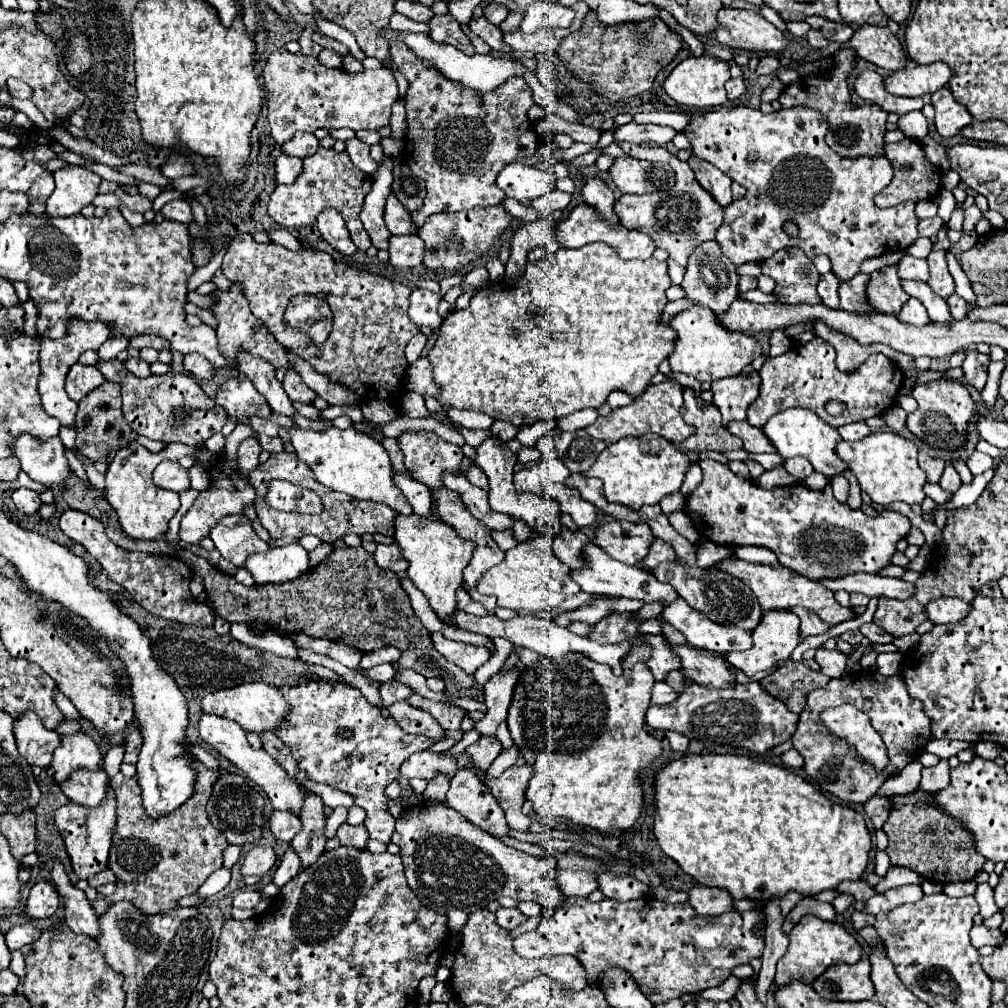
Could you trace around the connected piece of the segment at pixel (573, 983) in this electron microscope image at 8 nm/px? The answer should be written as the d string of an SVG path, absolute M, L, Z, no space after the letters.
M477 910L469 914L467 924L463 928L463 938L455 954L455 962L451 966L451 988L453 996L463 1002L465 1006L471 1006L475 1002L497 1006L501 1004L509 992L515 986L525 984L527 980L535 978L537 974L547 974L553 980L557 980L565 990L577 992L587 986L585 970L577 962L577 958L571 955L553 956L545 959L525 959L517 956L513 950L513 938L507 928L501 928L495 922L495 913L489 910Z

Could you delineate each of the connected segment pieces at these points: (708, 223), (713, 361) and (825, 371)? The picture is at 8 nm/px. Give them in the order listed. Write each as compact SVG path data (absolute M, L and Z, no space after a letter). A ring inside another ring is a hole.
M621 144L625 152L639 160L661 160L675 168L677 182L667 192L651 192L651 194L623 194L615 202L615 212L621 218L621 224L627 230L641 230L643 234L649 234L657 248L663 248L669 252L669 258L675 260L679 266L687 266L689 254L707 240L715 240L715 232L723 222L725 208L715 202L715 198L705 192L701 184L697 184L697 178L687 162L681 162L675 154L661 146L637 146L637 144Z
M693 304L691 308L675 314L669 322L669 326L675 330L675 350L669 354L669 364L673 372L683 372L687 376L693 376L699 382L713 382L727 376L737 376L747 364L751 364L757 356L761 356L761 346L751 336L745 336L741 332L731 332L719 326L721 322L715 318L715 314L701 306Z
M815 336L811 342L803 346L793 346L783 356L767 358L759 374L761 374L761 394L747 408L747 422L757 428L761 428L773 414L785 408L807 408L819 414L833 428L867 420L891 408L903 386L903 372L893 360L885 358L883 354L871 354L855 372L837 370L833 346L819 336ZM827 400L845 402L847 404L845 412L839 416L829 416L823 408Z

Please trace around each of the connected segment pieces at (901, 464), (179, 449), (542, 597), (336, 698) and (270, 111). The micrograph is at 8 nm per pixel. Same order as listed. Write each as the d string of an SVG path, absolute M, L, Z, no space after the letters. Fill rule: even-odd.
M871 432L869 436L865 436L863 440L857 440L857 442L841 440L835 448L835 454L847 464L847 468L855 474L861 490L867 492L875 504L889 506L891 502L897 502L897 500L907 502L907 504L921 504L923 502L925 492L921 488L925 484L925 472L917 466L917 446L911 440L907 440L899 434L893 434L893 432Z
M131 442L123 450L119 450L113 458L113 462L107 468L107 486L105 486L105 498L113 506L113 510L119 516L119 524L123 532L133 538L133 540L161 540L163 534L167 532L167 524L173 518L173 514L179 508L179 494L161 490L153 484L153 470L157 464L163 460L179 460L187 454L193 454L195 448L191 450L189 446L183 444L167 444L159 454L149 452L137 442Z
M539 534L529 538L527 542L519 542L515 548L505 552L505 560L491 570L487 570L479 584L477 590L485 596L495 596L497 606L501 608L511 608L511 610L553 610L557 608L563 600L575 596L581 588L577 582L571 578L569 566L565 566L553 552L551 548L551 536Z
M307 682L287 690L285 698L293 710L277 730L277 736L289 746L299 768L307 772L309 780L355 796L355 804L367 812L365 828L369 836L389 844L395 832L395 818L387 812L389 798L385 796L385 788L399 776L399 766L411 754L427 750L433 740L403 732L391 716L385 718L375 704L367 702L357 688L345 682ZM337 730L349 730L349 738L337 738ZM313 740L321 744L313 744Z
M279 48L269 56L261 72L261 80L267 94L267 120L271 126L271 136L277 144L289 142L299 130L379 130L389 124L391 106L399 98L397 82L383 66L377 70L347 74L341 68L325 68L313 56L291 54L287 48Z

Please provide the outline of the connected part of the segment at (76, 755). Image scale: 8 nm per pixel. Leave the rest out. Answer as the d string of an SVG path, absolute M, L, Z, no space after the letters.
M79 732L79 734L63 736L61 746L53 754L51 766L55 770L53 774L55 784L61 784L67 778L71 778L71 772L75 770L97 772L101 768L101 754L93 738Z

